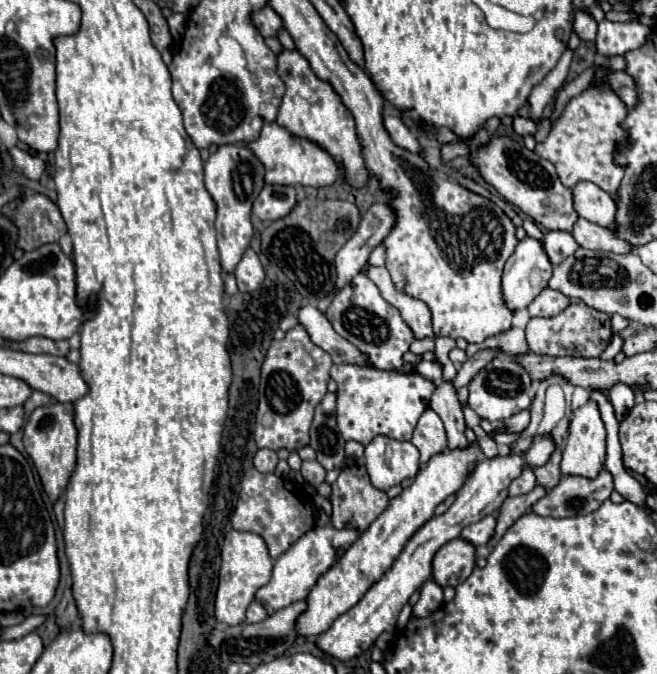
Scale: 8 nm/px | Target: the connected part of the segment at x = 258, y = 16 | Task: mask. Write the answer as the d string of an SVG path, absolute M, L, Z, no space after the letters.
M263 7L261 11L257 11L253 15L253 23L263 37L277 37L277 33L283 29L281 17L271 7Z

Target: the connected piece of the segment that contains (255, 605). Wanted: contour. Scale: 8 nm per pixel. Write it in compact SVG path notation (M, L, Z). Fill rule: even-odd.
M253 601L247 607L247 623L257 623L257 621L263 621L265 617L267 617L267 611L259 601Z

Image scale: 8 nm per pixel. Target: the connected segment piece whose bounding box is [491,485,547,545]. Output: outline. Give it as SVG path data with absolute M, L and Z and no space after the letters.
M535 485L535 489L531 489L527 495L517 495L517 497L507 497L505 503L501 505L501 511L497 515L497 529L495 535L491 539L491 545L497 545L497 541L503 537L503 533L525 513L531 511L531 505L545 497L547 489L543 485Z

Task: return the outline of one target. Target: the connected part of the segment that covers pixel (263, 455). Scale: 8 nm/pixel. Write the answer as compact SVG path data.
M259 449L259 451L255 453L255 457L253 457L253 465L255 465L255 469L259 469L261 473L271 473L271 471L275 471L277 461L279 461L279 457L277 457L277 453L271 451L271 449Z

